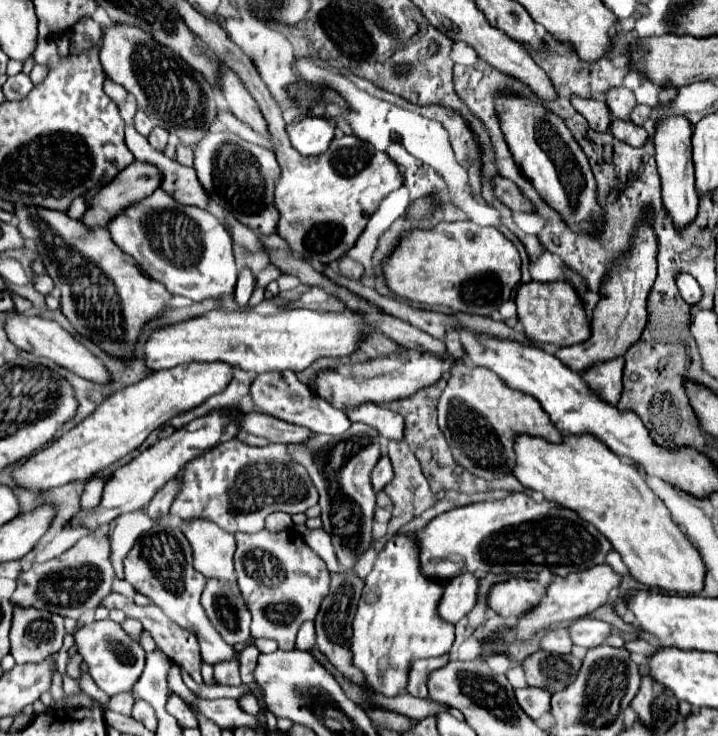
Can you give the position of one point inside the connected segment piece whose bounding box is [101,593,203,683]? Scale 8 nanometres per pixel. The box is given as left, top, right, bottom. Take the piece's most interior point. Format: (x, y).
(180, 645)

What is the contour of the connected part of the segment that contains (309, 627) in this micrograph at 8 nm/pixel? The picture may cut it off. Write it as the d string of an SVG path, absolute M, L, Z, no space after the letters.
M305 621L297 633L297 641L295 647L301 651L311 651L315 649L315 629L313 629L313 621Z

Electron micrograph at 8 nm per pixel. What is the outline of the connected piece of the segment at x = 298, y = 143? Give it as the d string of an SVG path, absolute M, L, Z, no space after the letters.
M305 115L287 125L289 141L301 155L321 155L335 137L335 121Z

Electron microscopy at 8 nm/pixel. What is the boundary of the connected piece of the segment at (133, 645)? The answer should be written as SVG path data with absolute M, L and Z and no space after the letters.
M105 619L85 625L75 633L75 643L79 647L79 653L83 655L83 661L89 665L91 677L99 685L99 689L103 689L109 697L117 693L131 693L131 687L137 683L145 667L145 651L121 629L119 623Z

